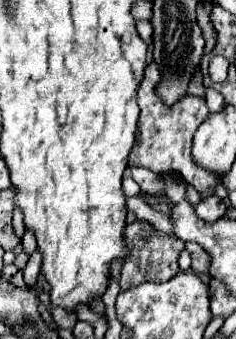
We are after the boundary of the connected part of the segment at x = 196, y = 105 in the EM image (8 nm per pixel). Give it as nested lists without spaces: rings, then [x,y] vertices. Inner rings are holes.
[[[152,61],[152,63],[148,63],[148,67],[144,71],[144,79],[138,89],[140,139],[136,141],[136,145],[132,147],[132,151],[128,155],[128,165],[146,167],[154,173],[172,171],[172,173],[180,175],[182,179],[186,179],[190,185],[194,185],[198,189],[198,193],[208,197],[208,195],[212,195],[212,189],[218,183],[218,177],[214,177],[214,173],[208,173],[208,171],[196,167],[190,157],[194,131],[206,121],[206,115],[210,113],[206,107],[206,99],[186,93],[178,103],[174,103],[174,107],[166,107],[166,103],[162,103],[162,99],[158,99],[158,95],[154,91],[154,87],[158,87],[158,79],[162,79],[162,71],[158,71],[158,65]]]

